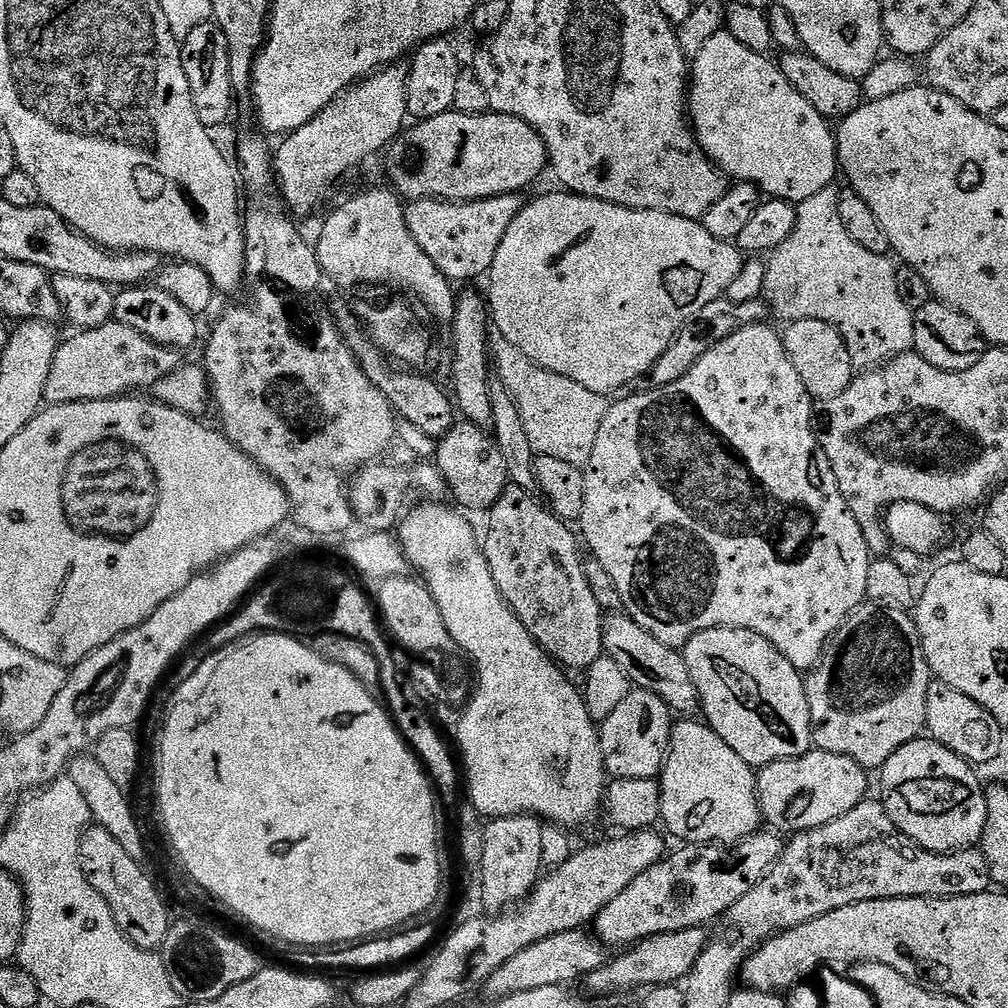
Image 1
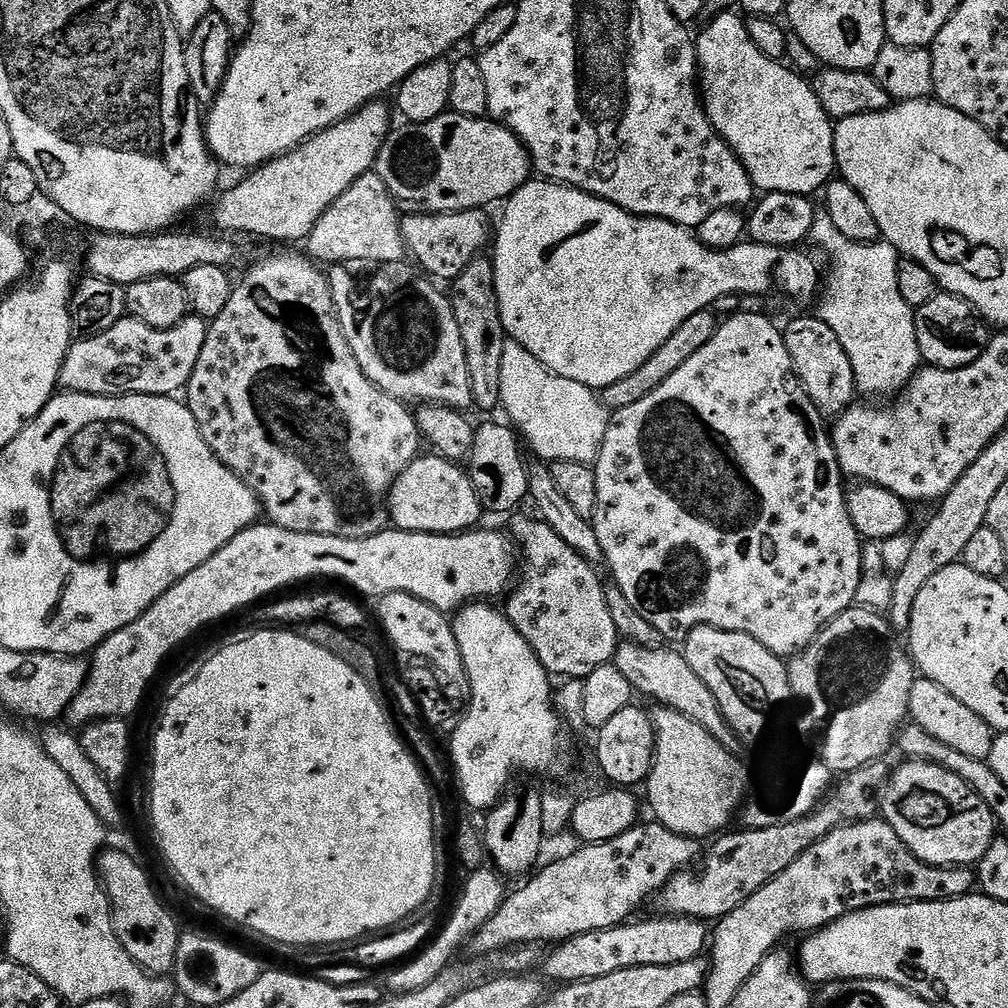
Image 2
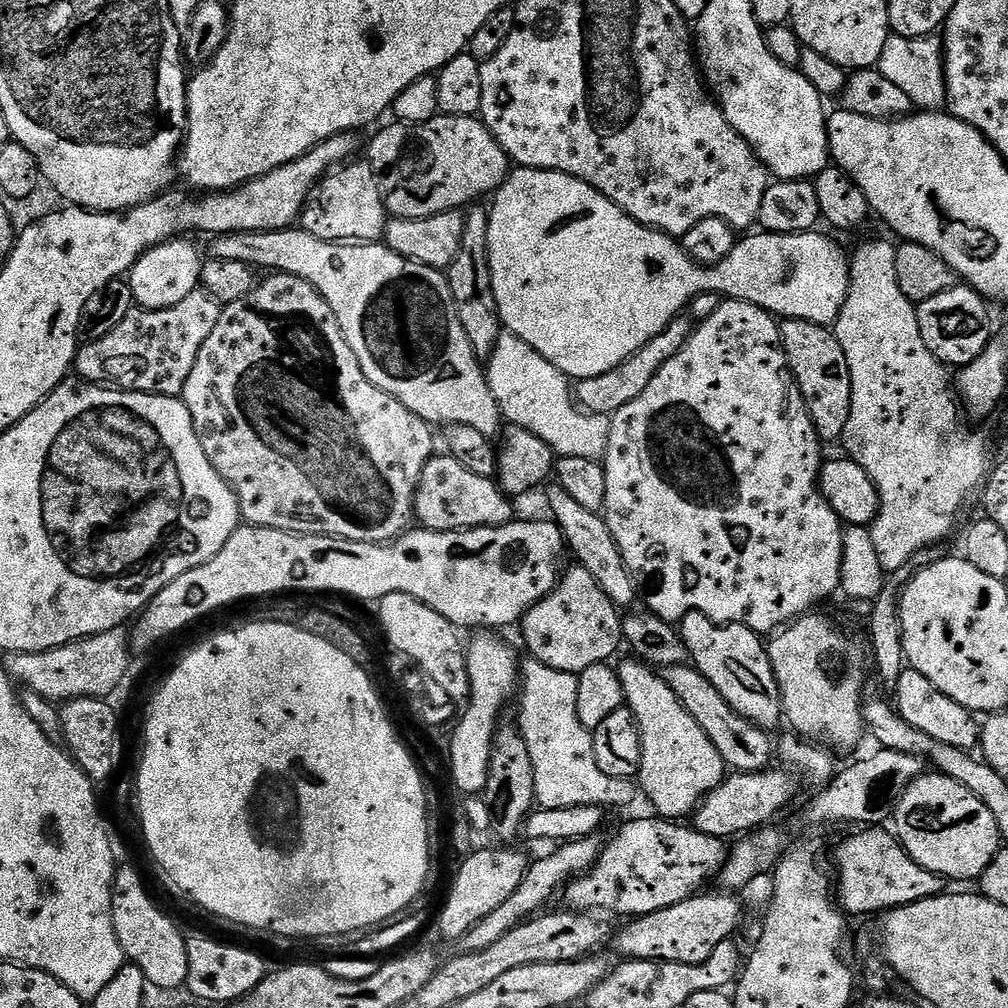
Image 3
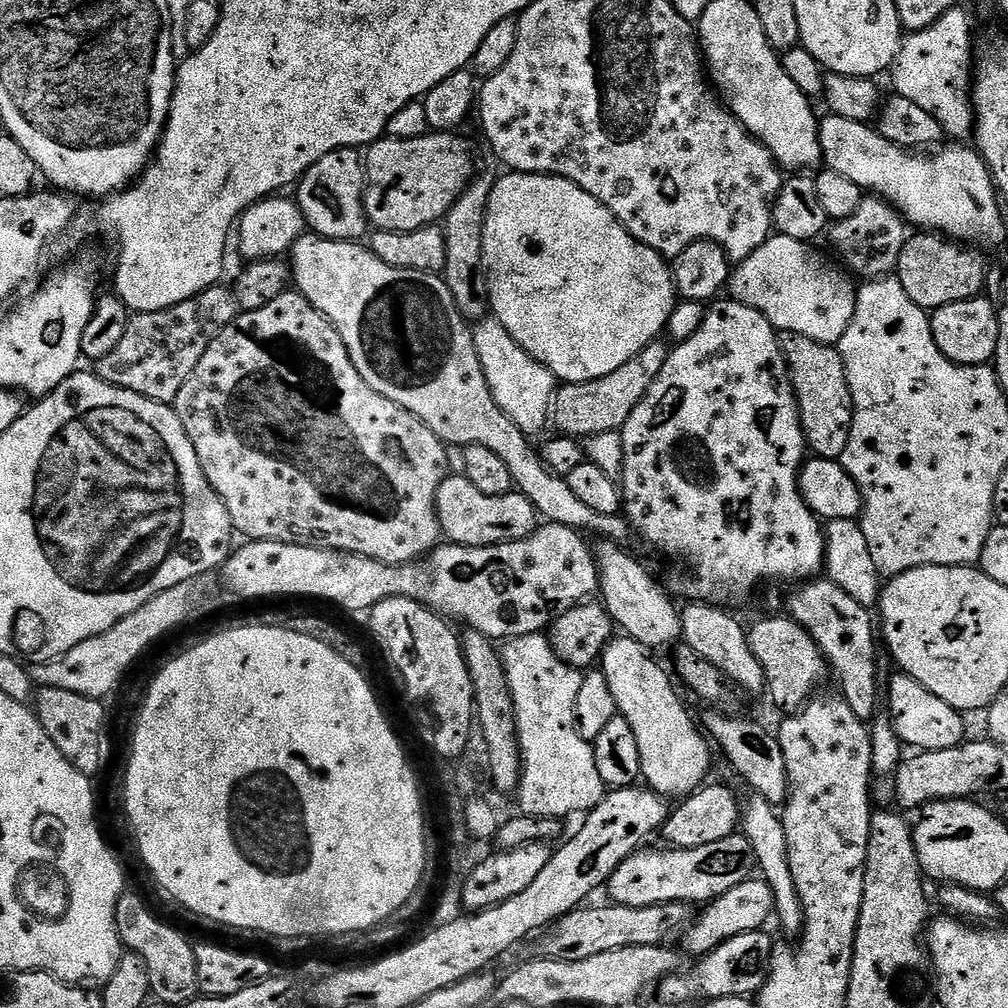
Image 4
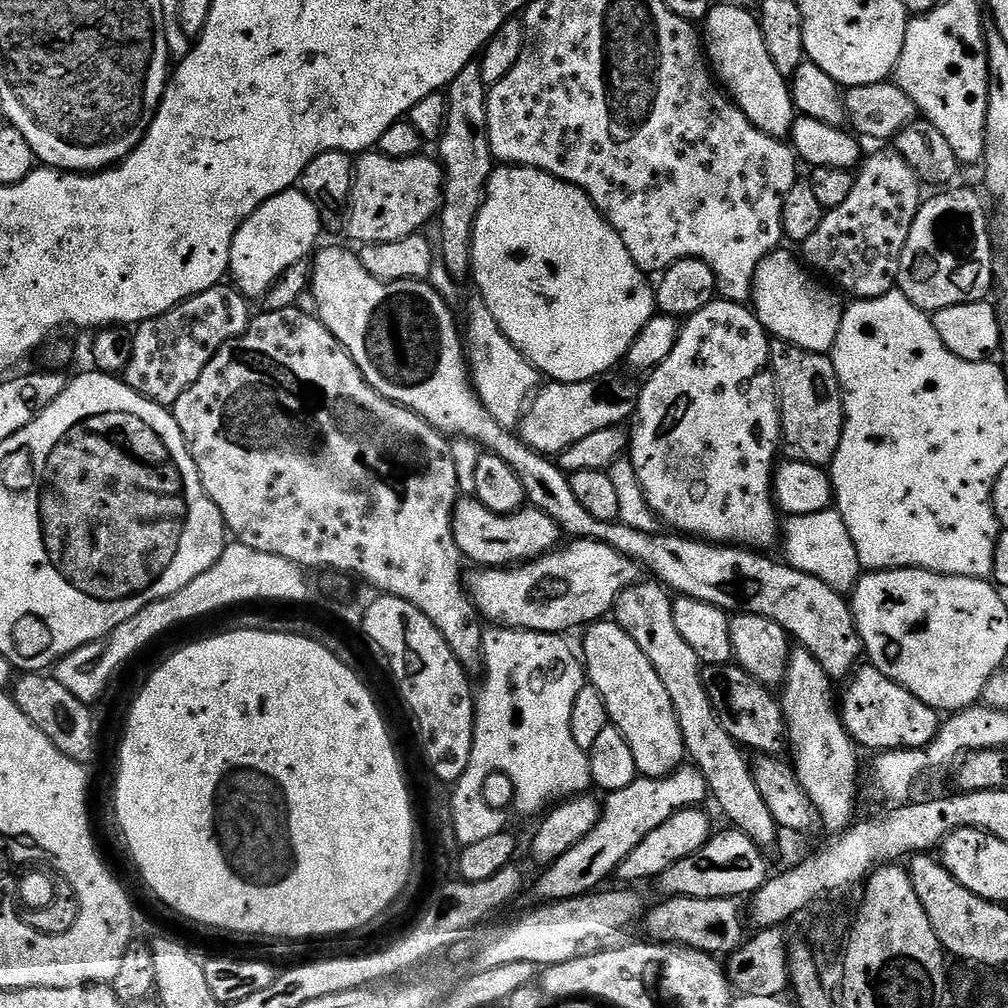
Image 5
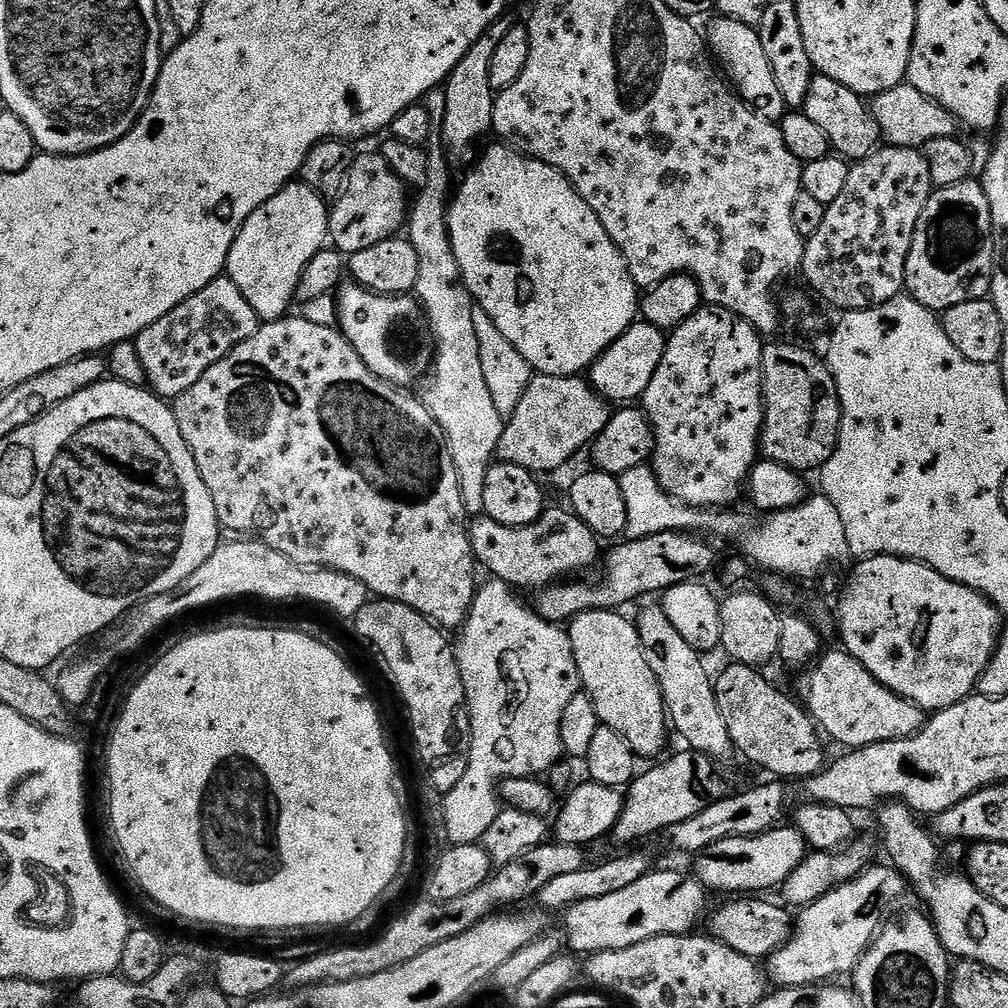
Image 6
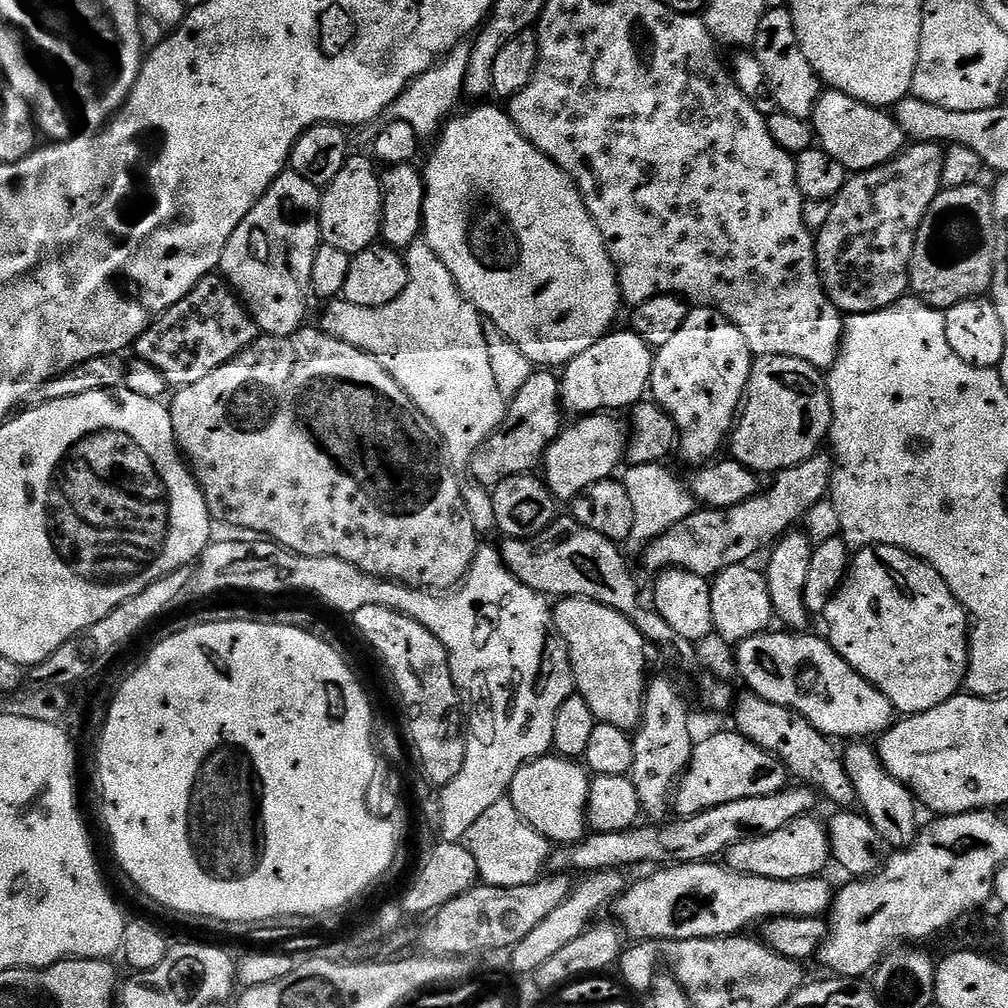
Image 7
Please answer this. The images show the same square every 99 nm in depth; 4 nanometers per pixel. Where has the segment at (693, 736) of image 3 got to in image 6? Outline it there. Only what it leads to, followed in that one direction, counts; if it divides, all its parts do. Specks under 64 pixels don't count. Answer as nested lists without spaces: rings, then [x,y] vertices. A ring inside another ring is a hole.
[[[594,608],[572,617],[566,631],[574,650],[574,662],[578,666],[583,691],[594,702],[594,710],[598,710],[601,725],[623,732],[626,742],[630,742],[637,757],[659,757],[659,752],[668,744],[668,732],[670,736],[670,721],[668,710],[664,706],[664,695],[658,686],[658,678],[654,678],[654,670],[650,670],[650,662],[646,662],[646,654],[642,650],[635,623],[629,617],[627,620],[620,615],[624,614],[606,608]]]

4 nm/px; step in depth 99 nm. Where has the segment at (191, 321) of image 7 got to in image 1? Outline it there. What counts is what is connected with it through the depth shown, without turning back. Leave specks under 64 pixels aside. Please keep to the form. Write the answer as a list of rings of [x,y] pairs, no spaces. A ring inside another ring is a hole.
[[[109,322],[94,330],[80,330],[68,341],[57,343],[50,376],[46,378],[44,404],[77,404],[95,400],[114,400],[136,394],[139,388],[150,390],[158,378],[166,378],[182,363],[181,353],[175,348],[155,344],[150,338]]]

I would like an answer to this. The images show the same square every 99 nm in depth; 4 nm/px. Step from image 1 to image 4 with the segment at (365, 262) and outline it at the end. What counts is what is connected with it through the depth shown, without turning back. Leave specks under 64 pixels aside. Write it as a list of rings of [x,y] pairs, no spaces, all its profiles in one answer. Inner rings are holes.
[[[339,148],[318,158],[318,162],[314,162],[314,166],[310,166],[310,170],[300,177],[294,196],[304,215],[305,225],[315,235],[324,236],[327,240],[351,240],[353,242],[363,241],[369,235],[368,215],[364,213],[364,162],[365,157],[357,149]]]

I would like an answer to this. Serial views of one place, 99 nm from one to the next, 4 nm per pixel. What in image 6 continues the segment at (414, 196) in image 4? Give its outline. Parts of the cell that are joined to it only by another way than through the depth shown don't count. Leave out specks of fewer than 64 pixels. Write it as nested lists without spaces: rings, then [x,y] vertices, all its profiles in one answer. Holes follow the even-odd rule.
[[[379,151],[364,152],[353,159],[348,171],[348,182],[344,191],[335,197],[328,213],[328,235],[337,252],[341,254],[355,254],[373,248],[378,242],[393,239],[396,232],[405,227],[410,215],[410,192],[405,181],[401,180],[396,169],[391,168],[387,158]]]

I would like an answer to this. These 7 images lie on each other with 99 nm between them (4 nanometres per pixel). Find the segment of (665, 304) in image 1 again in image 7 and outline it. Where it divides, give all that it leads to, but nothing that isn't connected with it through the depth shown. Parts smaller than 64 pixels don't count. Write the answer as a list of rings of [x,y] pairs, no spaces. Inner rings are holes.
[[[484,102],[479,106],[472,106],[469,112],[461,111],[453,115],[441,128],[440,135],[434,144],[436,149],[429,154],[428,165],[423,165],[422,168],[426,190],[422,234],[438,254],[438,258],[446,262],[446,270],[450,270],[457,288],[476,307],[481,317],[487,323],[498,326],[498,330],[502,330],[502,334],[506,334],[506,338],[510,338],[510,342],[514,342],[514,346],[518,346],[518,350],[522,350],[526,358],[530,358],[533,366],[539,366],[544,370],[556,370],[569,364],[574,358],[578,358],[578,354],[590,350],[594,342],[598,342],[613,331],[615,324],[612,323],[615,322],[620,308],[622,309],[620,278],[616,274],[616,263],[610,258],[606,250],[606,242],[594,218],[588,213],[588,208],[584,204],[582,194],[576,189],[575,182],[552,159],[542,154],[542,150],[538,150],[530,143],[503,107],[495,108],[488,103],[492,102]]]

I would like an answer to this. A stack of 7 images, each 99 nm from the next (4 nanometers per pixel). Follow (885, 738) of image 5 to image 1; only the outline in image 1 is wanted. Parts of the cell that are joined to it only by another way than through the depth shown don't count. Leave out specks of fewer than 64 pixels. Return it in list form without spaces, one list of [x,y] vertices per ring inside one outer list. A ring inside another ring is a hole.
[[[933,679],[926,694],[926,732],[931,739],[946,746],[946,750],[954,750],[954,754],[973,766],[998,759],[1006,736],[1005,728],[994,714],[990,714],[990,710],[978,706],[974,698],[966,698],[966,694],[954,690],[954,686],[946,686],[937,679]]]

